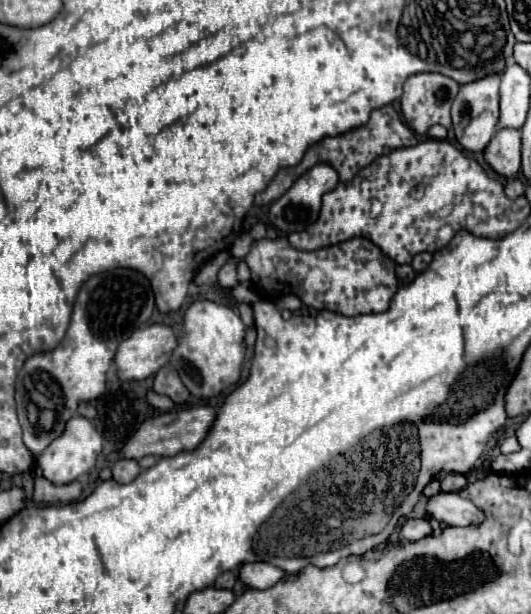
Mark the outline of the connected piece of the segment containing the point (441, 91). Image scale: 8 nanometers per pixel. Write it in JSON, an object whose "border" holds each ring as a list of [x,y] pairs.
{"border":[[[412,74],[406,80],[404,94],[400,98],[400,108],[402,108],[402,114],[408,122],[408,126],[418,134],[426,134],[428,128],[434,124],[452,128],[450,104],[454,102],[454,96],[458,94],[458,90],[460,90],[460,84],[444,74]]]}

